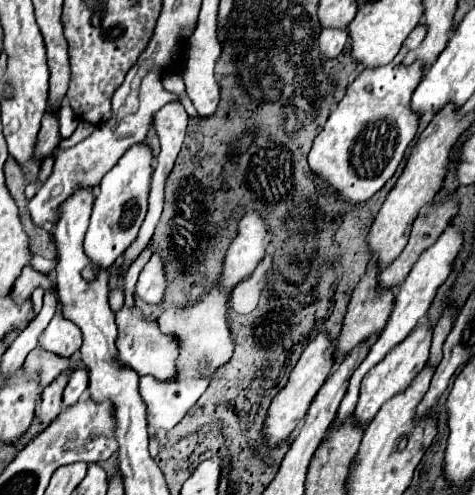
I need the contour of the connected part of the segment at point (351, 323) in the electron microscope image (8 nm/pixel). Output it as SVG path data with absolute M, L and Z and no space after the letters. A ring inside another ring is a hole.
M369 264L365 276L359 280L357 288L353 290L353 296L351 296L351 302L349 302L349 308L347 308L347 314L343 318L341 334L335 340L335 362L341 362L355 346L359 346L363 342L371 342L371 338L375 338L377 332L383 330L383 324L387 324L387 318L389 318L391 308L393 308L395 290L389 288L383 294L377 294L377 282L379 282L377 268L373 264Z

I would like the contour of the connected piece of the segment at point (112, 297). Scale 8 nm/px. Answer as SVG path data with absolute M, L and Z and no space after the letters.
M123 274L119 278L119 290L109 292L109 304L113 312L119 312L119 308L123 308Z

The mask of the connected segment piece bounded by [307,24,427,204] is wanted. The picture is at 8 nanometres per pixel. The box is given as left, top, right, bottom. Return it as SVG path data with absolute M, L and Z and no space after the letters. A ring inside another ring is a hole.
M417 24L417 28L409 34L409 38L403 42L403 48L399 50L399 54L381 68L375 70L363 70L349 86L345 96L341 98L341 102L337 104L337 108L331 112L325 128L317 134L317 138L313 140L313 146L309 150L309 166L311 170L323 178L325 182L329 182L345 200L349 202L363 202L369 200L377 190L383 188L383 184L395 174L397 166L401 164L401 160L405 158L405 150L409 148L411 140L417 134L417 116L411 112L409 102L411 102L411 94L417 88L417 84L421 82L423 76L423 66L421 62L413 62L411 66L403 66L403 56L411 50L417 48L423 38L425 38L427 28L423 24Z

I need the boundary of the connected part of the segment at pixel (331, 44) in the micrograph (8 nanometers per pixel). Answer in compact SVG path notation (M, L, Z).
M327 28L321 32L319 36L319 52L323 58L331 60L335 56L339 56L343 52L347 44L347 30L333 30L333 28Z

